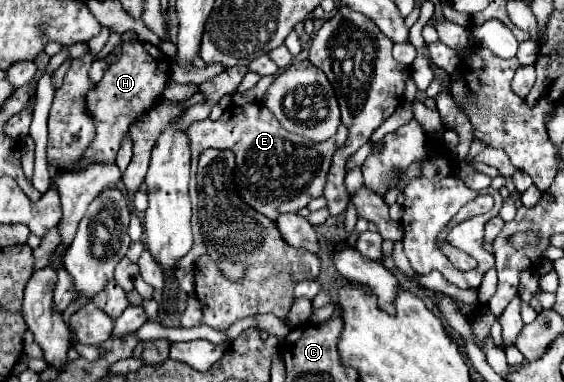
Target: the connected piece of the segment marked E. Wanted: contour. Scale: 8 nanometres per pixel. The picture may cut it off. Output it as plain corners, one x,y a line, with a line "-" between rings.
253,102
253,104
243,104
243,106
229,106
223,110
219,120
201,120
201,122
193,122
187,130
189,138
191,138
191,173
189,184
189,195
193,209
193,217
191,218
191,227
195,234
195,244
193,244
189,254
179,260
179,270
189,270
189,262
195,262
201,254
205,254
205,246
201,240
201,232
198,218
198,195
197,195
197,164
199,154
205,148
231,148
235,150
235,160
237,160
237,170
235,170
235,184
239,194
243,196
243,200
253,206
257,212
269,216
271,220
275,220
279,214
283,212
299,212
301,208
305,208
309,204
309,200
317,198
323,194
325,188
325,180
327,180
327,172
333,160
335,150
347,140
347,128
339,126
335,136
329,138
327,142
311,142
307,138
301,138
297,134
287,132
285,128
281,128
281,124
275,120
275,116
267,110
265,104
261,102

